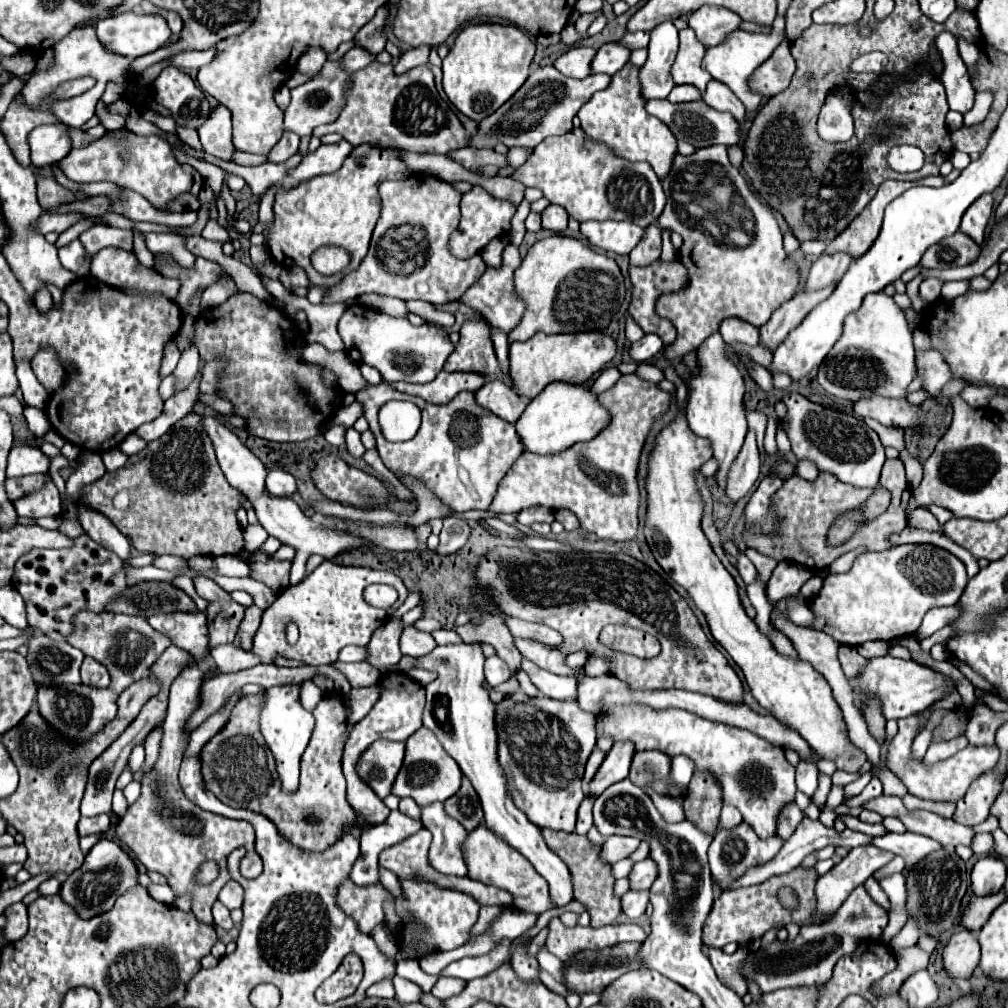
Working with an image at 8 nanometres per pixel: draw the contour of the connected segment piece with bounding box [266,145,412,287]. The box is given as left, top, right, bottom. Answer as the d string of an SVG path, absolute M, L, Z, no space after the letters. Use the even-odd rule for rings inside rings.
M360 145L354 147L354 151L348 155L348 159L338 171L302 181L298 187L288 191L280 189L276 193L274 221L266 243L272 259L276 263L282 263L280 259L284 257L296 261L296 265L308 273L312 285L336 285L342 279L342 275L320 277L320 273L310 263L310 255L318 247L342 247L350 253L350 265L344 269L344 273L356 269L356 265L360 265L360 261L368 253L370 237L380 217L382 201L378 197L378 185L386 179L404 179L410 173L412 171L396 157L396 151Z

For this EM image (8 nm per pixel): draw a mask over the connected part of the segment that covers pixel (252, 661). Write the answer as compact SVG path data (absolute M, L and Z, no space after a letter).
M234 643L214 647L210 651L210 655L212 655L220 673L232 673L232 671L236 673L236 671L242 671L242 669L248 669L248 667L254 667L260 663L258 655L254 655L246 649L240 649Z

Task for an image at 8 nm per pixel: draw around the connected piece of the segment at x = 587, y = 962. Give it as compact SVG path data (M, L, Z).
M618 943L614 947L604 947L604 949L598 949L598 951L580 951L576 953L570 961L564 963L564 985L568 991L572 993L600 993L604 991L612 981L616 981L620 975L624 975L626 971L632 971L632 969L644 969L644 963L638 961L638 951L640 951L642 943Z

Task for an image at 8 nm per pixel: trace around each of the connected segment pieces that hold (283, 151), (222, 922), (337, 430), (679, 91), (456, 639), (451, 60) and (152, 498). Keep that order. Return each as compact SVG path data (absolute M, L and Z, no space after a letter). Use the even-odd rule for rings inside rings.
M288 131L282 135L282 139L276 143L276 147L270 151L268 159L272 163L284 163L288 159Z
M220 901L214 903L214 907L212 907L212 917L214 917L214 925L218 925L218 927L222 927L222 929L232 929L232 927L234 927L234 923L232 923L232 919L230 919L230 911L228 911Z
M332 425L324 431L324 439L334 445L334 447L340 447L344 443L344 433L346 433L346 427L344 425Z
M676 85L668 95L670 103L686 103L686 101L696 101L696 99L700 99L700 91L692 85Z
M438 629L432 631L432 637L436 639L438 645L448 645L448 643L460 643L460 635L456 631L446 631L446 629Z
M468 25L460 31L442 63L444 91L460 113L474 121L482 121L524 85L532 57L534 43L524 31L516 29L514 25Z
M188 413L174 423L170 433L150 441L144 455L130 457L122 469L106 471L104 477L86 485L80 503L108 515L140 553L190 559L194 555L218 557L244 551L242 527L236 519L242 493L226 481L198 413ZM122 493L126 501L118 505L116 499Z

